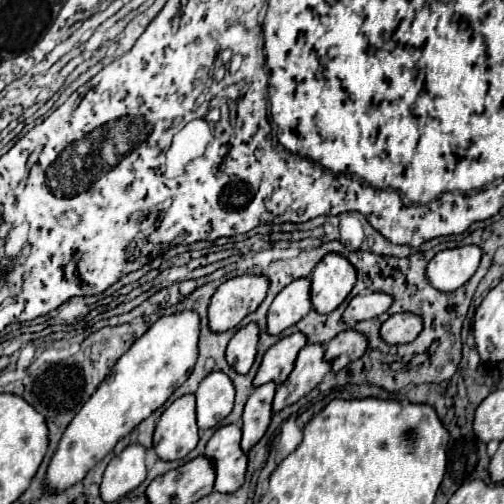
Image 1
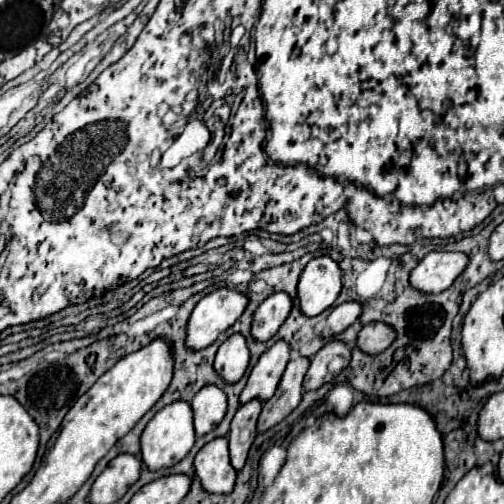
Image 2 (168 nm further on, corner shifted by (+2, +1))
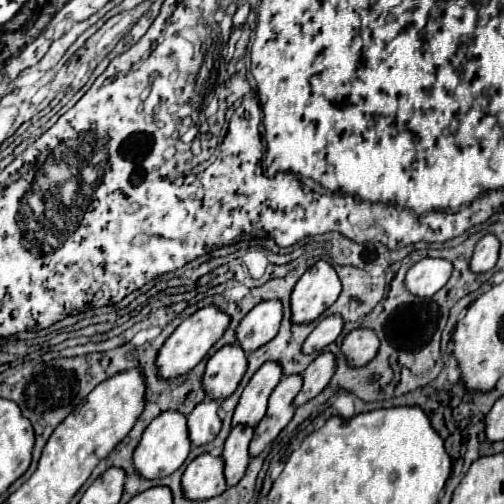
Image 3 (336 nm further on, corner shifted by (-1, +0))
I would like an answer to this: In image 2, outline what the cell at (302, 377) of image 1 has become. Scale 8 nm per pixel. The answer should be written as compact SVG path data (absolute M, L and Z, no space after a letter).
M303 355L289 361L275 395L269 401L265 401L261 409L261 415L257 421L259 431L267 431L269 427L277 425L299 405L303 397L303 377L307 369L309 369L309 359Z

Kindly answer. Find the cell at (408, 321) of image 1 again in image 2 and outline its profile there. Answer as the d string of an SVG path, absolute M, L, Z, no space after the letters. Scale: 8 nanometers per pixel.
M379 321L379 323L365 325L359 333L357 343L365 353L383 353L395 341L395 337L397 337L395 329L383 321Z

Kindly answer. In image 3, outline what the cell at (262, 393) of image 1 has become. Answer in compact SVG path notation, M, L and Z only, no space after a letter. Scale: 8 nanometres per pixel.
M234 426L226 438L226 444L222 450L226 486L236 486L246 472L246 466L250 462L248 444L250 444L252 432L254 430L250 426Z

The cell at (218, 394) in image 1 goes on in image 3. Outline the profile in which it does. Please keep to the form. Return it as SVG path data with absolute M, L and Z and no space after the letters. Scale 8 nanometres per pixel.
M204 400L188 414L188 438L194 446L204 446L212 442L220 432L220 418L218 418L218 402Z

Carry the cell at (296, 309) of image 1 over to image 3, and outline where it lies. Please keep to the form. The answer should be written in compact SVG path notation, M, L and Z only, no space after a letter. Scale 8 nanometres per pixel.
M266 300L254 306L236 328L236 340L240 348L246 354L250 354L258 350L258 346L270 342L270 338L278 334L280 320L282 320L282 302Z

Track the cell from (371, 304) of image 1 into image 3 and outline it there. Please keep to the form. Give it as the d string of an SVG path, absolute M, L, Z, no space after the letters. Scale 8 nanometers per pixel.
M326 316L306 338L302 344L304 354L318 354L322 352L328 344L332 344L342 332L342 318L338 316Z

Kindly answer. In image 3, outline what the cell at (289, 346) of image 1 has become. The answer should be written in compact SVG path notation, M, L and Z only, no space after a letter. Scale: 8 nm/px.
M266 362L266 366L260 366L260 370L252 376L248 386L244 388L240 402L234 410L232 426L244 424L244 426L258 426L258 422L266 414L268 398L276 384L282 378L282 370L274 366L274 362Z

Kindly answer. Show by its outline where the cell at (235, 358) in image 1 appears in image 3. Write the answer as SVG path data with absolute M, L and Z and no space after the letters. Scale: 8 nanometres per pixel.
M238 344L224 346L218 350L206 364L202 386L208 398L222 402L228 398L236 386L240 384L244 372L246 372L248 360L244 350Z

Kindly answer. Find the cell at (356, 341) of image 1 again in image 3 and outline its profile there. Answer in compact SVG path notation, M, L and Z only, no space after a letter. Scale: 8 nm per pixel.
M330 352L318 354L318 358L302 372L302 390L294 398L294 406L300 406L314 396L318 396L330 382L330 374L334 374L334 356Z

